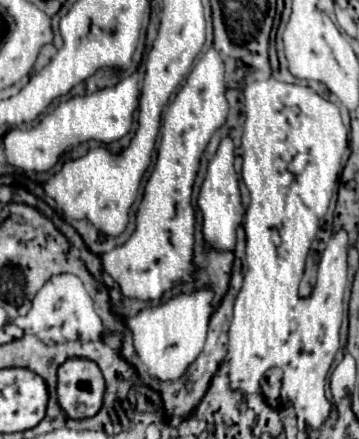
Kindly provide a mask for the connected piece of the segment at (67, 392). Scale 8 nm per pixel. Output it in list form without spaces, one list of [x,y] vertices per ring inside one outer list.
[[[68,358],[58,368],[58,402],[70,418],[96,416],[104,400],[104,376],[88,358]]]

